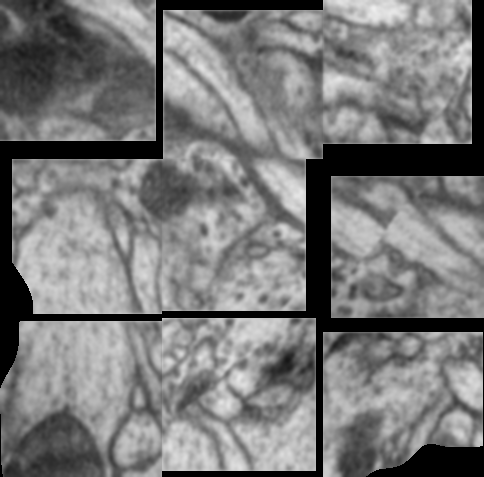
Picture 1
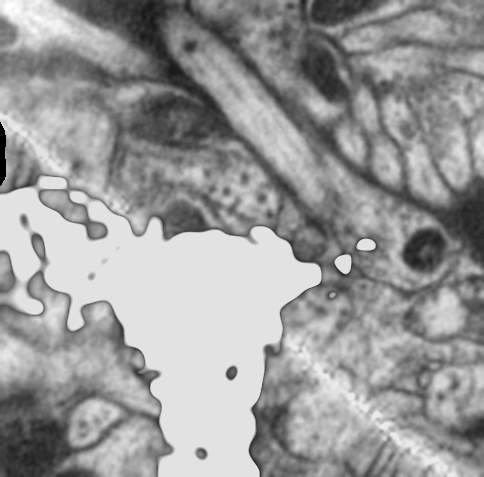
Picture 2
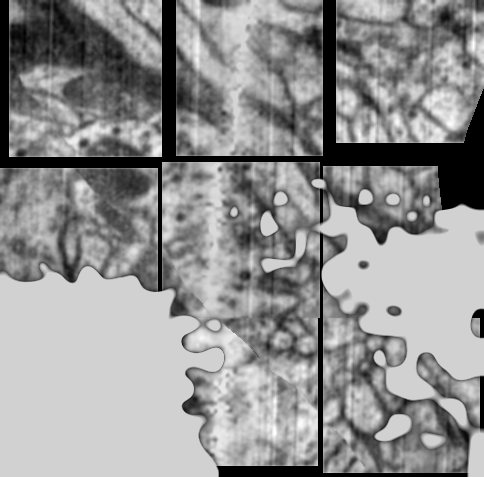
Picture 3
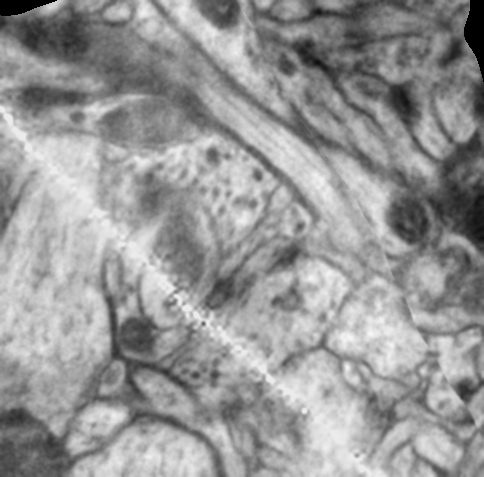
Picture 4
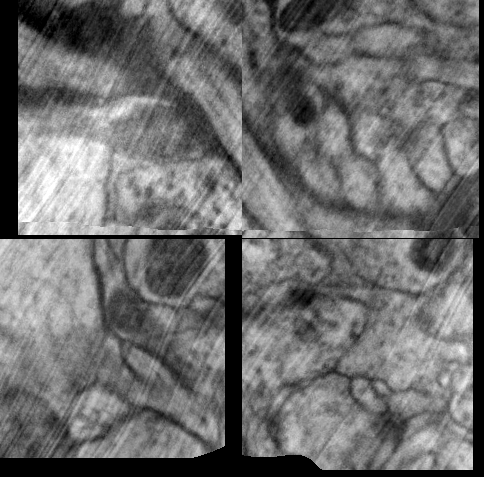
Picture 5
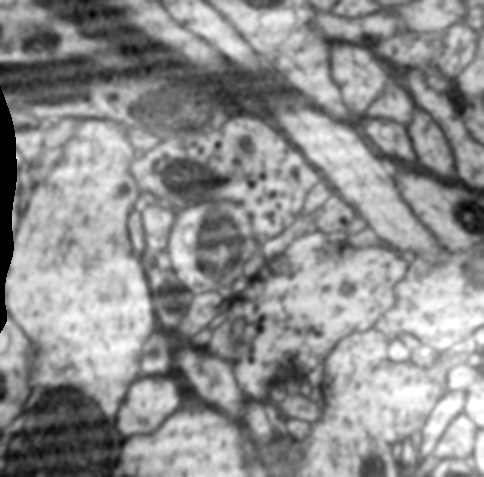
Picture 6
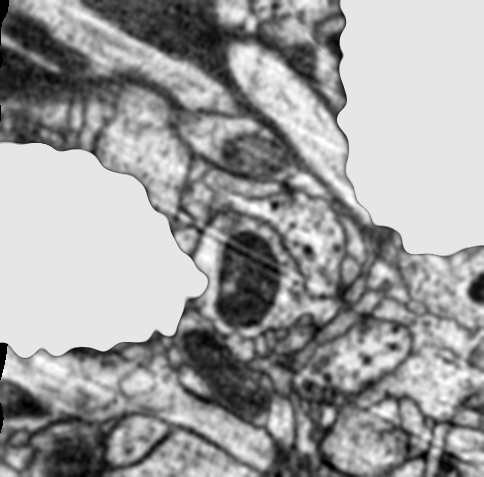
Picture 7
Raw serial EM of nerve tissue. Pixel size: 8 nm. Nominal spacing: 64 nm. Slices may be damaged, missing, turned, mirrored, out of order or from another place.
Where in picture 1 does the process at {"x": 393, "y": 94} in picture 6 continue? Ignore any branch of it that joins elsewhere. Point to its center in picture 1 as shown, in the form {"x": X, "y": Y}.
{"x": 348, "y": 125}

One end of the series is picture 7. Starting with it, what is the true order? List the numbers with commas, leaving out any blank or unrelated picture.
7, 2, 5, 4, 6, 3, 1

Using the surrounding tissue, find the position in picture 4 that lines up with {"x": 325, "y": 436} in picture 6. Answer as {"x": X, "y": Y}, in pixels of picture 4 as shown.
{"x": 295, "y": 468}

